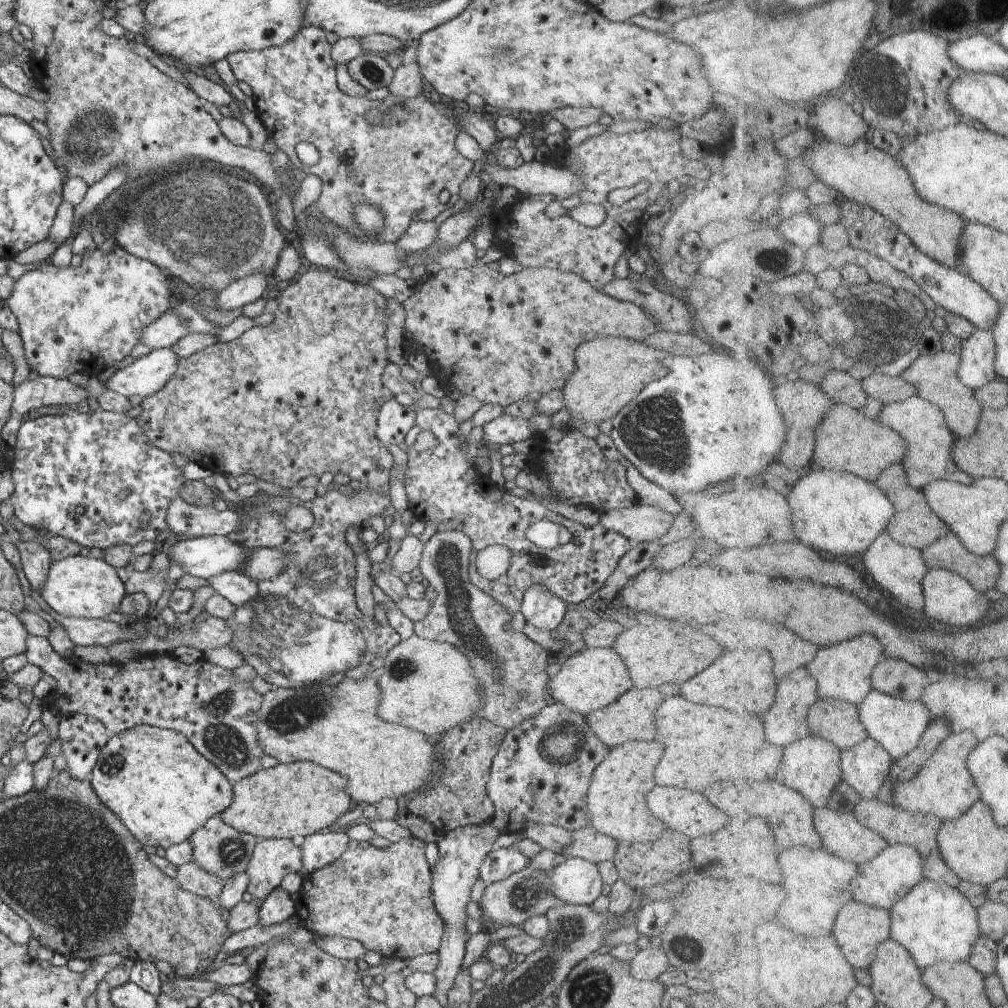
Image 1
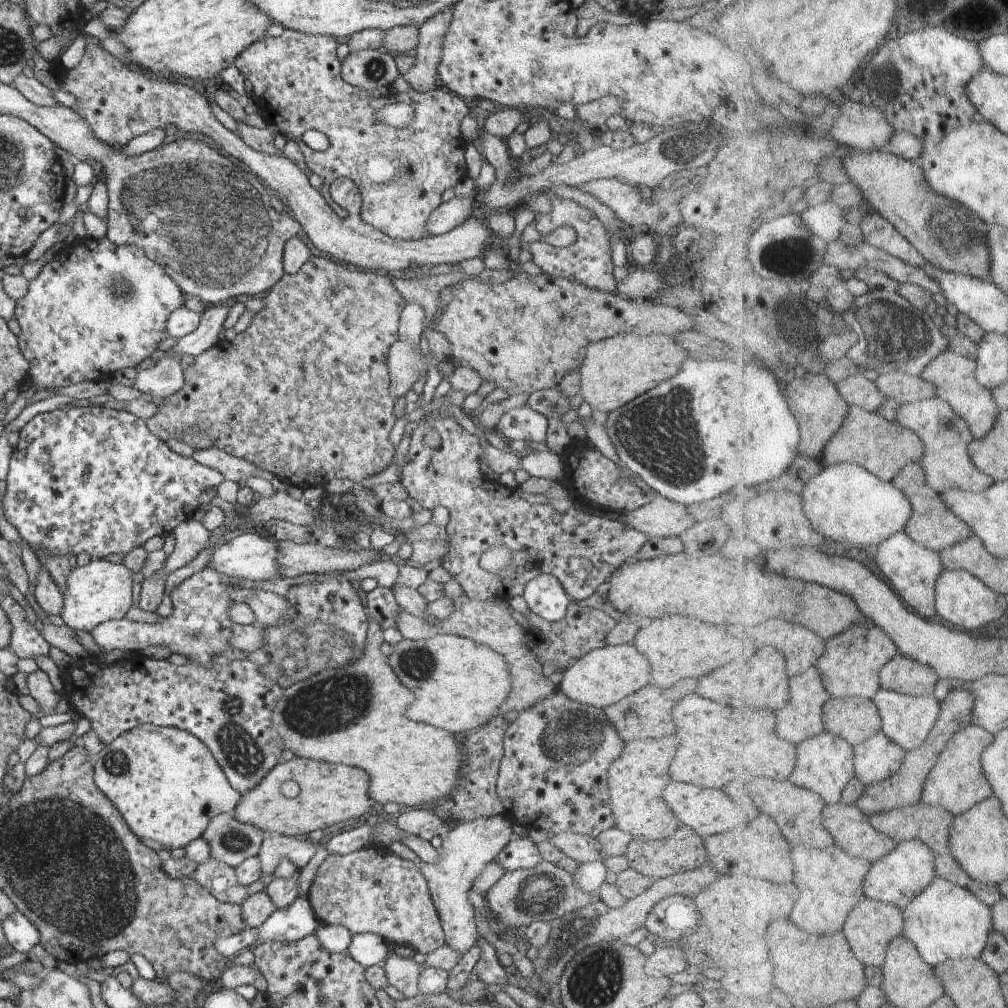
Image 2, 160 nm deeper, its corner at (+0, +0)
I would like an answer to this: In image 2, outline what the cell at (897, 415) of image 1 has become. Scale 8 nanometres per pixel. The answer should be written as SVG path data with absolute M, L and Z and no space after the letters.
M938 396L935 399L904 404L899 420L902 424L914 428L926 440L928 456L924 458L923 463L930 474L930 484L938 488L941 493L946 494L952 488L964 488L964 490L976 490L976 492L983 493L984 490L992 488L998 482L994 476L982 472L978 464L974 462L972 452L970 452L970 444L976 440L972 426L944 397Z

